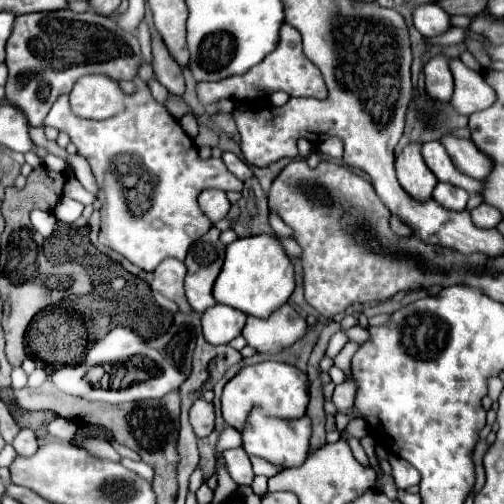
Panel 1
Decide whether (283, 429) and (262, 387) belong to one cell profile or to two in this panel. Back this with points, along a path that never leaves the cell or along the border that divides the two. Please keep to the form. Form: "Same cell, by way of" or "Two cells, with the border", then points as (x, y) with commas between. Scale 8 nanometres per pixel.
Two cells, with the border (240, 429), (245, 425), (252, 407), (256, 406), (261, 407), (267, 416), (278, 419), (297, 419), (305, 415)

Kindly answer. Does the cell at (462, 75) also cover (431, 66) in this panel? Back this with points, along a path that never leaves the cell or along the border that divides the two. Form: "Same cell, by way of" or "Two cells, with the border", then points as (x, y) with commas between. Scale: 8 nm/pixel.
Two cells, with the border (448, 57), (448, 65), (454, 80), (453, 95), (451, 96), (449, 103)

